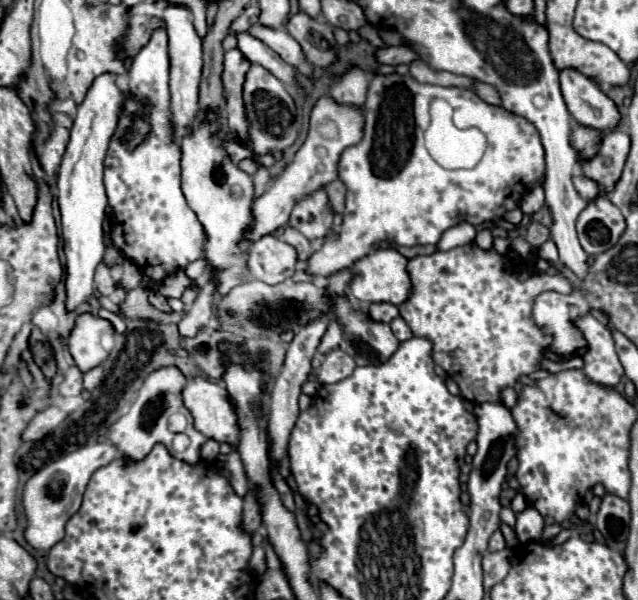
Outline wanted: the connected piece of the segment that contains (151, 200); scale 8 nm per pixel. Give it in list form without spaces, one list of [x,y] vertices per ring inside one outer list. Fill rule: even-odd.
[[[164,26],[152,32],[150,42],[138,52],[130,64],[130,98],[124,106],[116,134],[110,142],[104,162],[104,186],[108,204],[112,206],[112,242],[122,256],[134,260],[144,278],[156,286],[164,276],[186,268],[190,262],[204,254],[204,228],[196,214],[188,208],[180,190],[180,146],[170,128],[168,110],[168,38]],[[148,98],[152,110],[148,122],[152,124],[152,136],[140,144],[140,148],[128,152],[124,148],[122,134],[132,126],[132,116],[138,114],[138,100]]]

